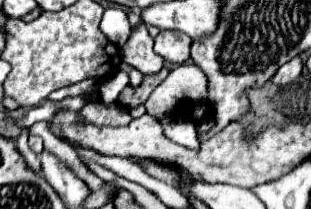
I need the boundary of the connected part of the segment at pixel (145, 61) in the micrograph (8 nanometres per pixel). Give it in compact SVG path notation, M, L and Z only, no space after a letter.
M140 22L138 26L132 28L130 38L120 48L122 62L134 66L142 74L154 74L154 72L158 72L162 68L164 60L152 50L152 46L154 46L154 40L148 34L146 26Z

